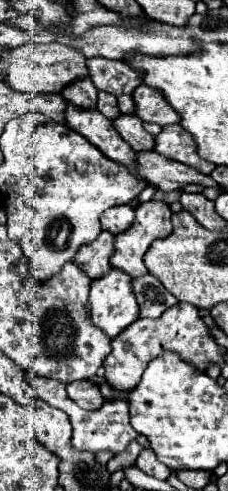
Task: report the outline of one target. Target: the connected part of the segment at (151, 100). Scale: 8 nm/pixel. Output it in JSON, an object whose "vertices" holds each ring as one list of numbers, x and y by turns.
{"vertices":[[139,85,131,93,135,101,135,115,145,123,157,123,157,125,171,125,177,123,177,113,169,109,169,103,161,97,161,93,153,93,147,85]]}

